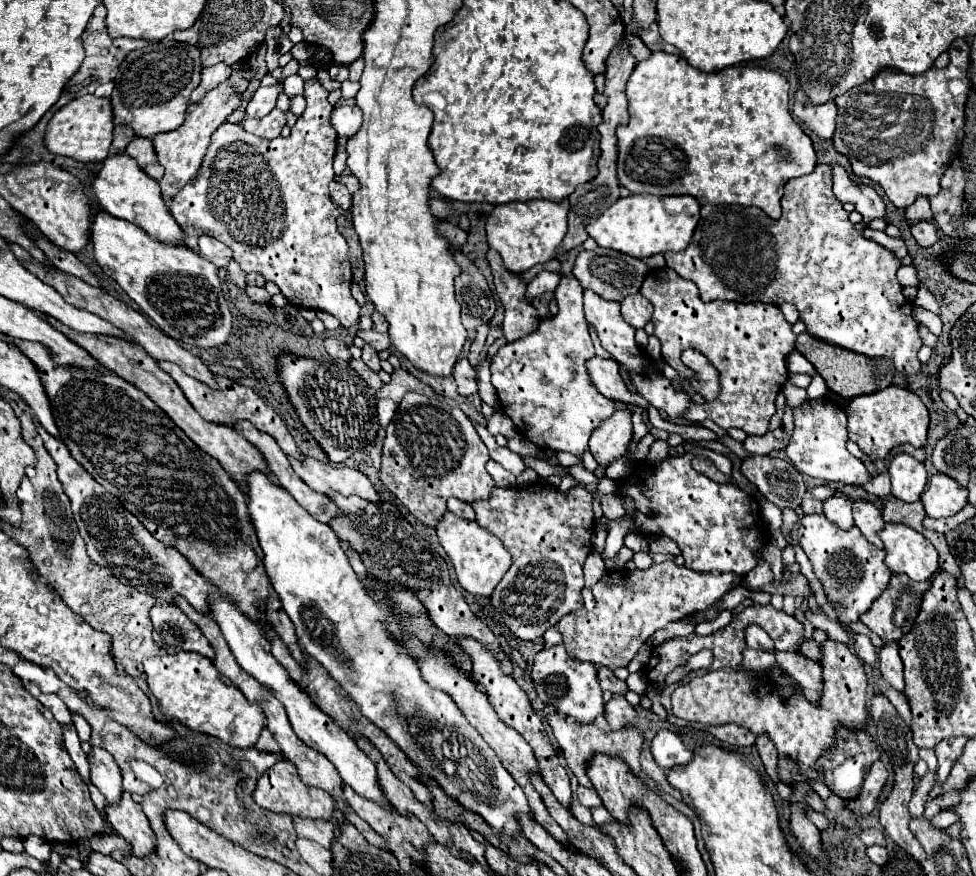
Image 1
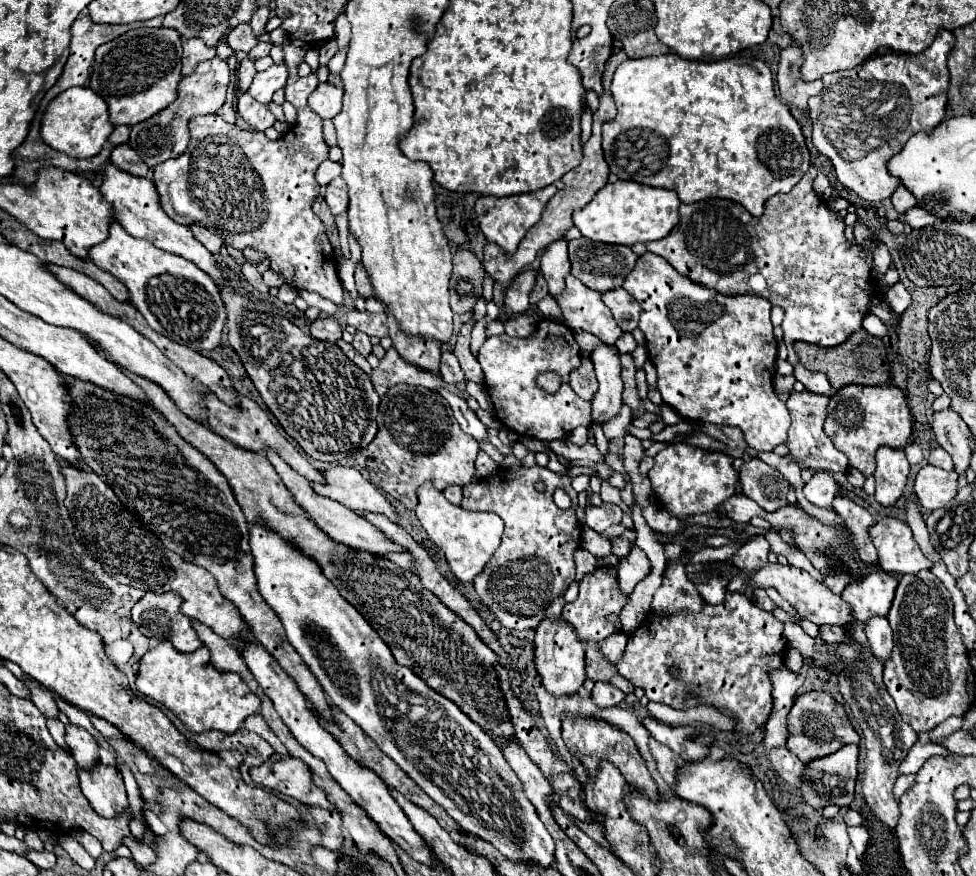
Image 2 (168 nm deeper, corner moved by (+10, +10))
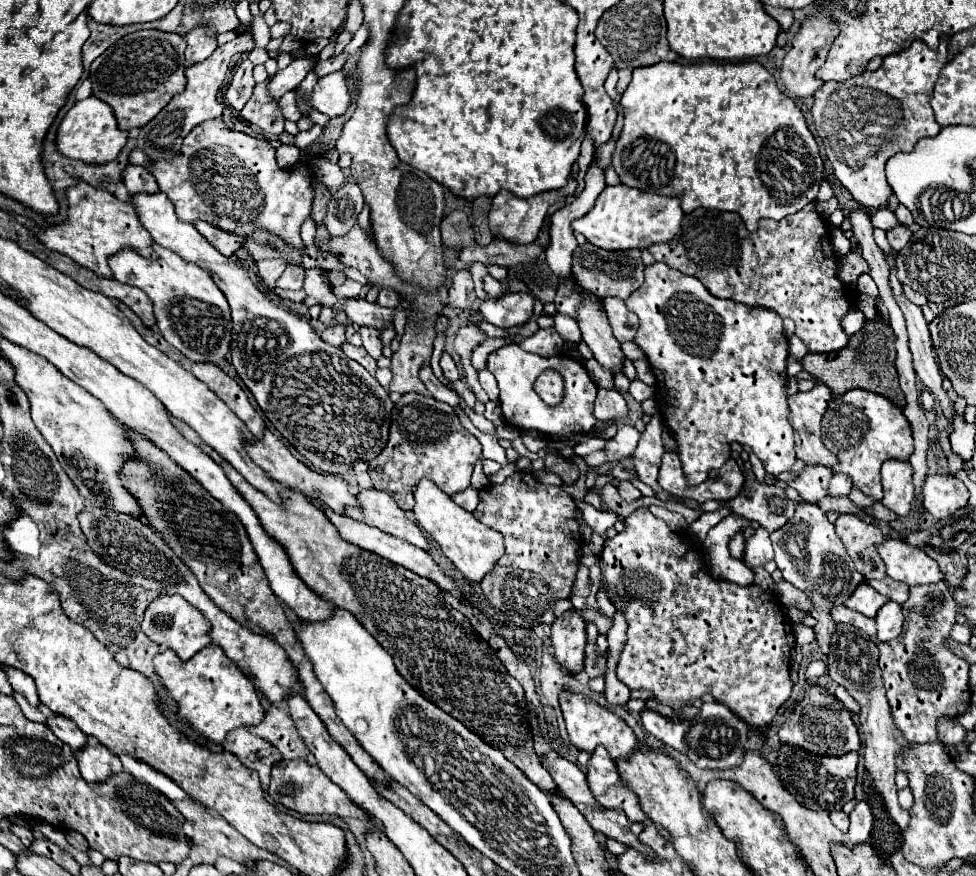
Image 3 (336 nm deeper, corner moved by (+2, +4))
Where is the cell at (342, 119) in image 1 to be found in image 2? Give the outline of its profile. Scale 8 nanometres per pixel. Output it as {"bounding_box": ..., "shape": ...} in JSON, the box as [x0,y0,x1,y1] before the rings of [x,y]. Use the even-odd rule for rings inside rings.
{"bounding_box":[308,84,342,118],"shape":[[[318,84],[318,88],[308,98],[308,104],[320,118],[334,118],[342,106],[342,88]]]}

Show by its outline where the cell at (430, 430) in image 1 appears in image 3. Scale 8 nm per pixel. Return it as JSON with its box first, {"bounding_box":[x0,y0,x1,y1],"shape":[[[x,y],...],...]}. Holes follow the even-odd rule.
{"bounding_box":[368,392,482,512],"shape":[[[410,392],[394,404],[390,440],[380,456],[376,456],[368,466],[374,488],[388,492],[396,504],[408,512],[414,506],[412,490],[420,478],[436,482],[442,492],[452,496],[470,486],[470,476],[480,456],[482,446],[478,438],[462,428],[452,406],[438,402],[432,396]]]}

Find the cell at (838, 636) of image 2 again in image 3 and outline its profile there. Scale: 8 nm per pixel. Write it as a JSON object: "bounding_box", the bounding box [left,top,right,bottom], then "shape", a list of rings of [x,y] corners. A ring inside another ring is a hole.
{"bounding_box":[770,504,862,654],"shape":[[[798,504],[794,518],[780,530],[770,534],[774,546],[774,562],[782,572],[782,578],[792,586],[808,592],[812,600],[812,618],[816,618],[814,634],[820,650],[828,654],[830,638],[834,634],[834,624],[830,620],[830,610],[838,604],[844,604],[862,582],[862,576],[856,572],[850,556],[844,550],[844,544],[836,536],[834,524],[828,522],[826,514],[816,504]],[[842,600],[842,602],[840,602]]]}

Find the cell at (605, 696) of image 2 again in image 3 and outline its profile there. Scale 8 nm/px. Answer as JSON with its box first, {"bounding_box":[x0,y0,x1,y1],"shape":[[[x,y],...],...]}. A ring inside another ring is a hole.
{"bounding_box":[604,658,630,706],"shape":[[[608,658],[604,680],[606,680],[606,690],[604,690],[606,700],[610,704],[626,706],[626,702],[630,700],[630,690],[624,688],[624,684],[620,684],[620,680],[616,678],[616,664],[612,664],[612,658]]]}

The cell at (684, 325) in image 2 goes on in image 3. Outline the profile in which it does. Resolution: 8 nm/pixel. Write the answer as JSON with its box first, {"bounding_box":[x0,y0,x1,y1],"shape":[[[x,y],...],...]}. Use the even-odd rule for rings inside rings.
{"bounding_box":[626,262,796,484],"shape":[[[662,262],[646,268],[642,288],[632,292],[626,306],[640,318],[634,344],[644,352],[656,376],[654,400],[658,402],[666,428],[678,442],[678,456],[686,480],[690,484],[702,484],[710,470],[724,466],[730,456],[730,442],[748,444],[772,476],[790,470],[796,454],[786,404],[788,338],[784,336],[782,318],[766,308],[750,308],[734,300],[714,298],[698,278],[686,276]]]}

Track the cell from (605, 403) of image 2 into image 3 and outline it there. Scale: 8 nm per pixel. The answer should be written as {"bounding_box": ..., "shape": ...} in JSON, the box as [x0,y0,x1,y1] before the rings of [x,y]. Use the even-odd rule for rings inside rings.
{"bounding_box":[576,292,624,372],"shape":[[[584,292],[584,300],[580,300],[580,308],[576,314],[578,314],[582,340],[588,344],[594,358],[612,372],[622,370],[624,354],[620,350],[620,342],[612,336],[612,328],[608,324],[606,312],[596,300],[596,296]]]}

